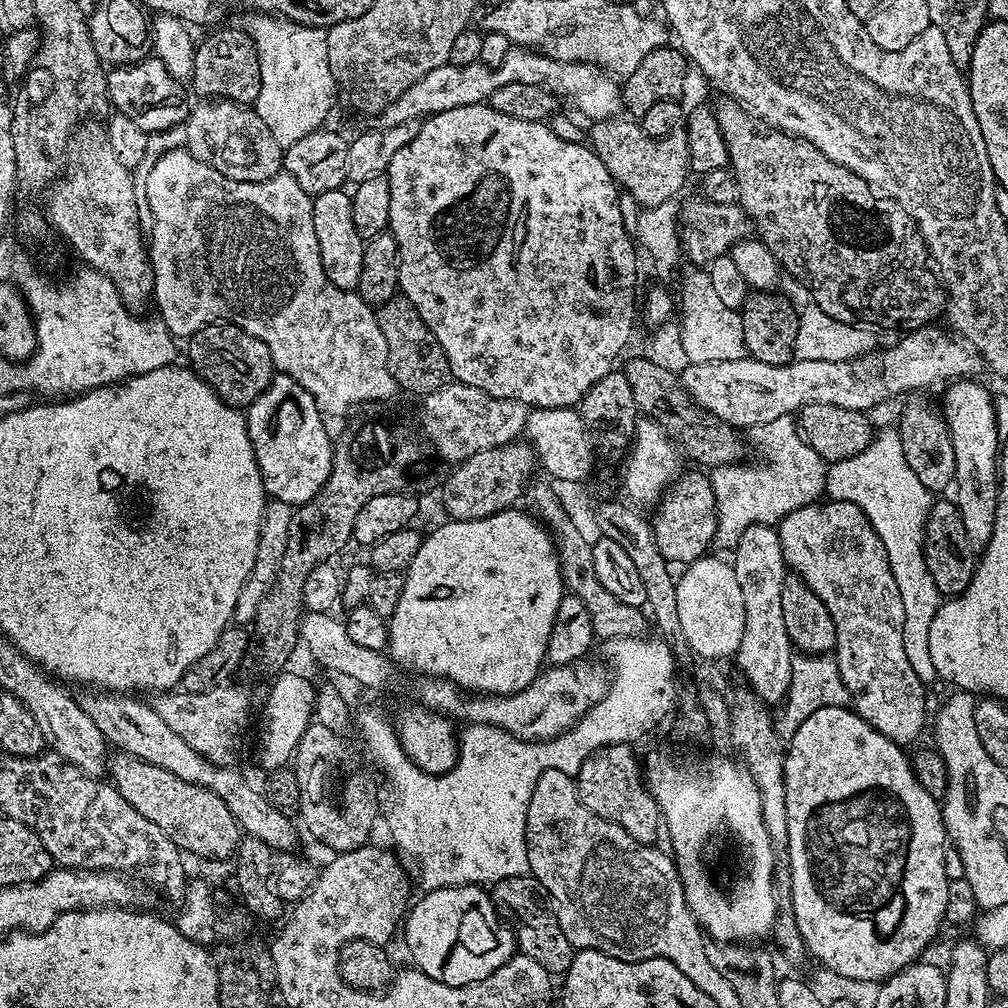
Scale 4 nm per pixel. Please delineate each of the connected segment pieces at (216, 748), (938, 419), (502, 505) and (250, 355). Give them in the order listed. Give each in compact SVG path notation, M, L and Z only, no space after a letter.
M221 686L205 692L185 692L169 690L153 695L150 705L174 730L174 734L198 750L202 758L214 762L223 768L231 768L240 756L240 747L244 744L244 735L248 732L248 696L240 688Z
M912 394L907 397L908 405L900 412L898 431L902 442L904 464L914 470L918 482L926 486L933 494L944 494L953 487L956 479L956 459L954 458L954 442L950 438L948 424L944 420L943 411L927 400L927 395Z
M513 442L494 446L490 450L478 450L478 454L461 460L451 469L452 473L448 477L443 477L438 488L440 500L449 512L447 515L453 520L490 518L517 503L516 499L523 494L535 468L538 468L536 452L527 442Z
M208 324L198 330L188 341L188 360L193 372L215 390L231 408L247 409L266 386L270 386L274 375L272 355L254 334L242 330L236 324Z

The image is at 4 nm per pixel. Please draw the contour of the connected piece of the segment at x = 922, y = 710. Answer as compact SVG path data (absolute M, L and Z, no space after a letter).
M828 500L824 503L817 502L802 506L798 510L791 512L788 516L785 516L778 525L778 531L780 533L780 541L782 542L782 554L784 555L785 565L795 575L799 576L802 582L806 582L806 586L810 586L810 590L814 590L814 594L818 594L818 598L822 598L822 602L826 602L826 610L830 610L830 618L834 618L834 626L836 627L836 650L834 659L838 666L838 674L842 674L842 682L848 691L851 707L870 727L878 730L878 734L890 738L890 742L901 746L909 746L908 744L912 743L912 745L915 745L917 743L915 740L924 732L924 723L927 720L929 723L930 720L928 700L924 697L926 684L925 681L918 678L914 666L910 666L910 658L906 658L906 646L902 646L902 626L904 625L902 596L898 594L898 584L894 582L894 574L888 565L886 550L882 546L878 534L870 526L866 514L862 514L862 510L858 510L858 506L854 506L850 502L842 502L841 500Z

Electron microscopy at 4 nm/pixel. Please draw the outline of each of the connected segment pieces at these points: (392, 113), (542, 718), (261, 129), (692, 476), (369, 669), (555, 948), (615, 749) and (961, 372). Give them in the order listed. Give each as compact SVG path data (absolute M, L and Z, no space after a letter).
M514 46L510 54L506 54L506 58L502 58L502 62L495 66L481 63L454 66L446 63L438 66L438 70L430 70L430 74L426 74L426 78L418 78L418 82L414 82L406 94L394 98L394 102L390 102L390 106L379 113L378 120L383 127L392 127L411 120L423 121L434 114L442 114L442 110L458 110L458 106L483 104L491 101L498 86L506 86L510 82L539 84L557 97L569 96L573 106L582 115L589 116L592 122L619 117L624 108L621 85L605 69L574 60L556 60L539 50Z
M588 663L545 667L534 682L530 682L530 686L509 696L477 694L459 688L453 680L446 680L442 676L424 676L416 688L416 696L420 699L417 701L442 716L464 720L468 724L489 724L520 740L552 740L569 732L595 704L602 702L608 692L609 669L603 663Z
M204 98L196 103L200 104L191 105L188 118L182 125L182 133L184 132L182 144L186 151L194 158L198 158L198 162L206 162L214 166L214 170L226 174L226 178L234 178L242 182L262 182L266 178L274 178L282 171L285 149L280 148L278 142L274 142L274 134L270 134L266 122L262 122L259 111L255 107L235 104L233 100L215 98Z
M685 471L672 481L655 505L656 517L650 520L654 542L658 550L662 550L662 558L672 566L694 563L711 549L708 547L713 547L716 538L716 499L712 478L707 471L696 471L700 472Z
M307 611L300 622L300 639L303 647L306 646L322 667L356 680L366 688L380 690L388 687L396 672L398 673L391 657L387 653L356 645L351 641L343 621L334 617L331 613Z
M529 874L500 880L497 884L491 885L490 895L501 920L507 923L512 935L516 937L519 955L534 958L534 962L538 962L538 966L542 966L549 974L567 972L574 949L566 934L562 934L562 926L558 922L555 911L547 903L544 905L540 901L542 892L536 879Z
M611 744L600 748L582 762L580 771L575 773L576 789L580 801L603 820L614 822L640 844L655 845L656 835L662 832L662 817L656 799L642 775L642 764L632 753L632 744Z
M940 326L905 331L901 335L904 337L893 348L877 347L855 360L842 362L793 359L791 364L770 366L766 362L745 358L689 363L682 372L682 383L699 408L705 408L714 414L714 418L722 418L722 422L741 430L774 422L774 418L792 416L799 413L802 406L814 402L871 413L872 408L895 396L928 390L924 388L931 384L943 385L957 378L976 378L981 375L980 371L985 371L984 361L965 341L953 335L947 327L936 327Z

